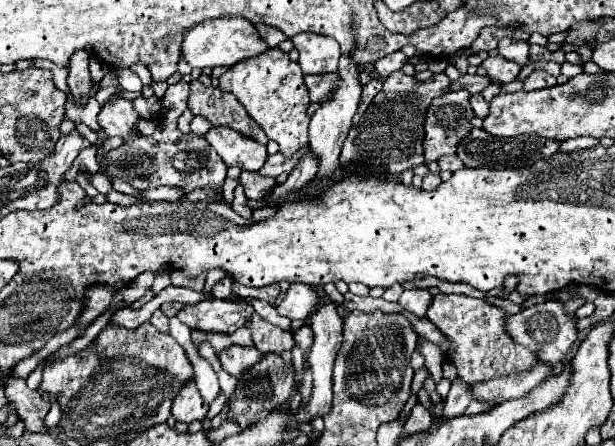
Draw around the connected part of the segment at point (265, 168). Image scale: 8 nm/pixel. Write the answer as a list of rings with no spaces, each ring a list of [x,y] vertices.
[[[302,147],[300,153],[298,153],[298,157],[292,157],[292,159],[282,157],[282,153],[268,155],[266,163],[262,165],[262,169],[260,169],[258,173],[260,173],[260,175],[268,175],[268,177],[278,177],[280,173],[290,173],[290,171],[296,167],[298,159],[300,159],[304,153],[308,153],[308,147]]]

